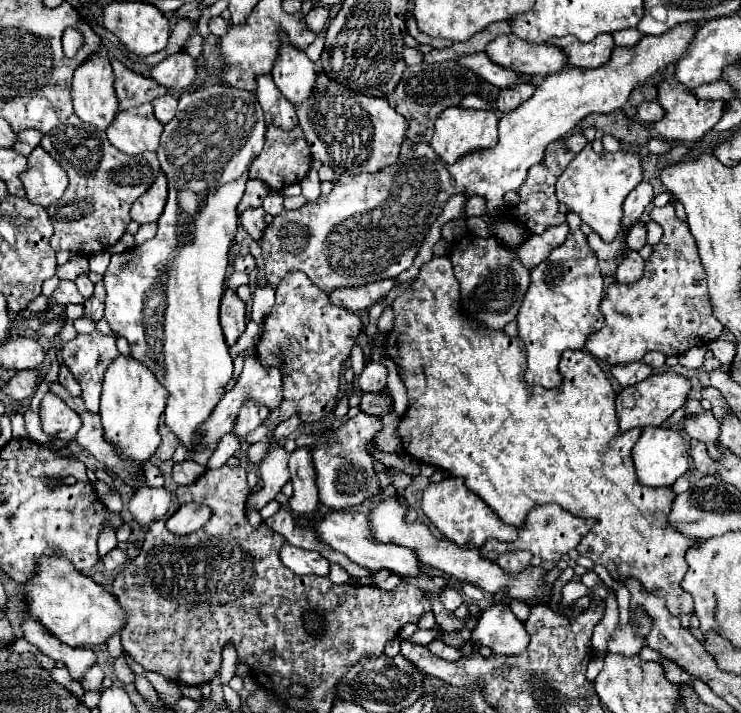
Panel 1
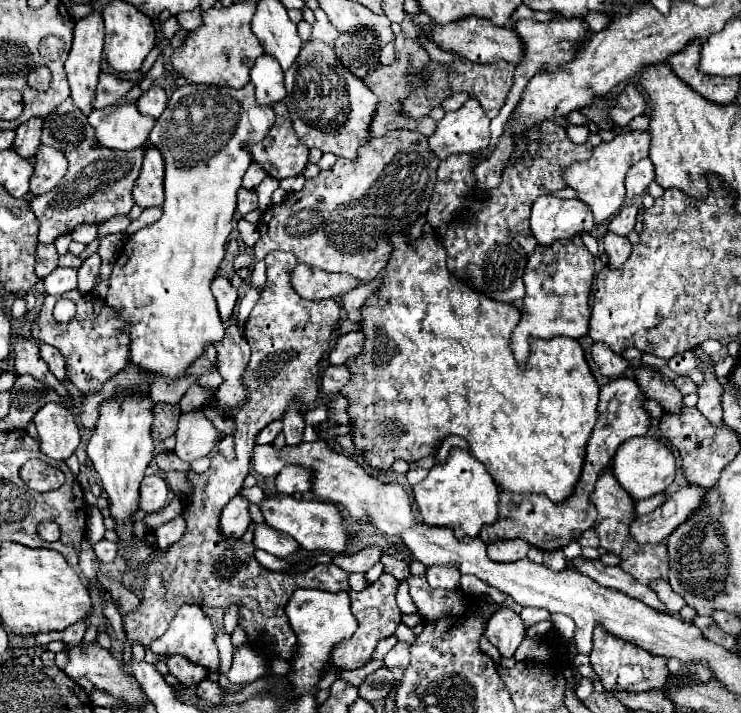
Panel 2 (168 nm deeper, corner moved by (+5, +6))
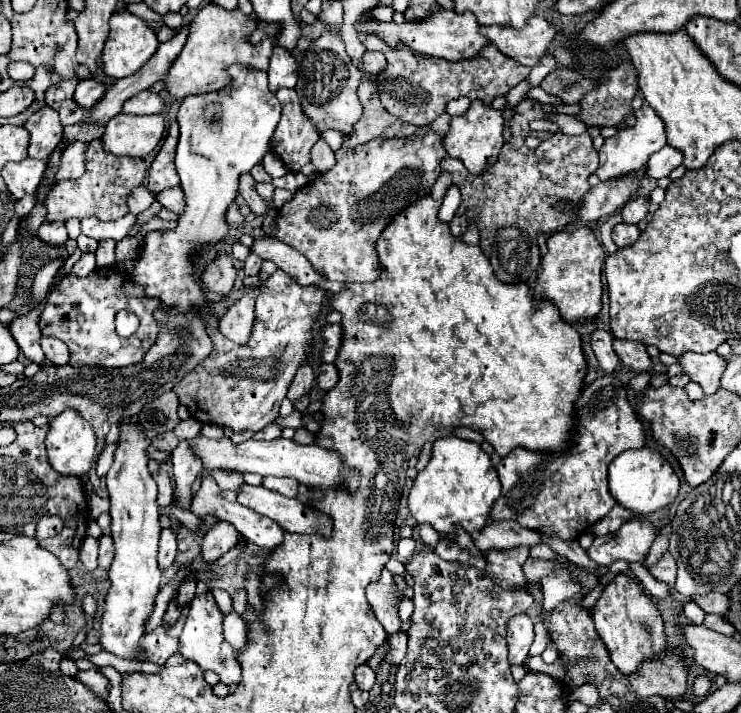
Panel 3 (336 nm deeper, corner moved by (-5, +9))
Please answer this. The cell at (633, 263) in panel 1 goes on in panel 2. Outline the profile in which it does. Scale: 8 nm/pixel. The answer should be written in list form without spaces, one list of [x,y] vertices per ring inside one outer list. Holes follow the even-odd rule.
[[[608,232],[604,236],[604,248],[606,248],[606,254],[610,258],[608,268],[620,268],[628,260],[630,250],[632,250],[632,244],[628,242],[628,238]]]

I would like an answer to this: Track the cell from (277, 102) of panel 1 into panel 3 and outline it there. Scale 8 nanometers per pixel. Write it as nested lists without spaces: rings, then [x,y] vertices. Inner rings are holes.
[[[276,45],[272,51],[270,67],[268,67],[268,81],[270,81],[272,93],[276,93],[282,87],[294,87],[298,81],[298,67],[296,67],[294,57],[280,45]]]

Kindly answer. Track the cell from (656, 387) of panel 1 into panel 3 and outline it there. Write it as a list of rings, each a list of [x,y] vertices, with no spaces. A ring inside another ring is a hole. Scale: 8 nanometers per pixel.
[[[604,375],[584,385],[574,401],[572,445],[568,449],[562,453],[532,453],[518,447],[500,459],[496,471],[502,483],[502,495],[490,519],[512,519],[526,529],[560,535],[564,541],[578,539],[614,507],[608,491],[608,465],[612,459],[622,451],[640,447],[644,447],[644,425],[628,401],[626,389],[610,381],[610,375]]]

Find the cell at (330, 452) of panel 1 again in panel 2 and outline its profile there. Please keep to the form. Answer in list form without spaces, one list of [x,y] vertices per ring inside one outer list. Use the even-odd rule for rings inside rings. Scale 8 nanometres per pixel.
[[[288,464],[288,468],[282,468],[282,472],[276,476],[276,488],[284,494],[312,492],[312,484],[308,484],[308,468]]]

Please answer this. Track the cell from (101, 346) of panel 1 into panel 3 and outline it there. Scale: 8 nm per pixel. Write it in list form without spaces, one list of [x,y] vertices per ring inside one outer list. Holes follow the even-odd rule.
[[[102,267],[86,277],[64,277],[60,287],[48,295],[46,309],[40,317],[40,329],[42,335],[56,337],[68,345],[72,367],[82,367],[86,363],[98,363],[100,367],[128,367],[140,363],[146,351],[156,343],[160,329],[154,311],[158,309],[166,309],[166,305],[156,297],[146,297],[142,287],[130,281],[128,271],[124,273],[118,267]],[[74,303],[78,303],[76,309],[72,307]],[[122,309],[132,311],[140,319],[138,331],[128,339],[120,337],[114,327],[114,317]]]

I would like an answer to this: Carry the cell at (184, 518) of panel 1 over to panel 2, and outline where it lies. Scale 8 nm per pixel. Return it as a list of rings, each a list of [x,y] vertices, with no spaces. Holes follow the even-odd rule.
[[[176,516],[174,520],[162,524],[160,528],[156,528],[156,540],[160,548],[168,548],[170,544],[174,544],[176,540],[180,540],[180,536],[184,534],[184,516]]]

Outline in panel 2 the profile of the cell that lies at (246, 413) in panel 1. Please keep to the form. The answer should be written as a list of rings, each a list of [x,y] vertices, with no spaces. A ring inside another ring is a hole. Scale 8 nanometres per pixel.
[[[236,324],[228,326],[226,336],[220,344],[216,344],[218,350],[218,372],[222,376],[222,384],[216,390],[216,406],[224,412],[224,416],[232,416],[234,408],[242,408],[248,398],[248,386],[244,384],[244,368],[250,360],[250,346],[244,340],[242,332]]]

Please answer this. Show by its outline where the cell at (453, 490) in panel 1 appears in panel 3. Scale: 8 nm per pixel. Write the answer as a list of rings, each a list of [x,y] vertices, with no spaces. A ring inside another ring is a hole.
[[[444,437],[434,441],[426,469],[416,475],[408,495],[408,509],[418,523],[430,523],[442,535],[456,531],[454,523],[460,523],[464,531],[472,535],[486,525],[490,509],[498,497],[500,481],[492,459],[482,447],[460,437]]]

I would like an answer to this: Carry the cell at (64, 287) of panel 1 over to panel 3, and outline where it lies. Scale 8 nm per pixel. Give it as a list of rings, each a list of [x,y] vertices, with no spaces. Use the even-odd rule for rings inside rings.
[[[82,253],[80,259],[74,263],[74,269],[72,269],[72,275],[78,275],[78,277],[86,277],[88,273],[92,273],[96,269],[96,259],[94,259],[94,253]]]

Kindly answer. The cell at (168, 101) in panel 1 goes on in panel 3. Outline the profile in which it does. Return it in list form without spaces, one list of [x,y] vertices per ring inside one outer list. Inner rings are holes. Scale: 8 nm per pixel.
[[[148,89],[130,97],[122,105],[122,113],[130,113],[130,115],[152,115],[152,113],[160,113],[162,109],[164,109],[162,97]]]

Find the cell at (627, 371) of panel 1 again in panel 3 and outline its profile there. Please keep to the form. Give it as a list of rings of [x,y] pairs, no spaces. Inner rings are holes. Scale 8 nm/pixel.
[[[596,329],[592,333],[592,351],[600,363],[600,367],[606,371],[606,373],[612,373],[616,369],[616,365],[620,363],[620,359],[616,357],[614,349],[612,349],[612,335],[608,331],[602,331],[602,329]]]

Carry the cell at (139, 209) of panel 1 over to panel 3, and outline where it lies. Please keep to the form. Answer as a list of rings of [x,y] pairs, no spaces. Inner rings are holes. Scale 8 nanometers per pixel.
[[[172,123],[168,129],[168,137],[164,139],[164,145],[160,147],[156,159],[152,161],[148,169],[148,189],[152,193],[160,193],[168,187],[180,185],[176,167],[174,167],[174,153],[178,143],[178,125]]]

